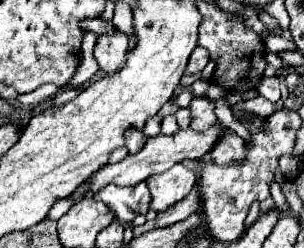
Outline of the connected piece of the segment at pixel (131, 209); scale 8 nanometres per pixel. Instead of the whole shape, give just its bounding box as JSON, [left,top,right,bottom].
[96,182,150,224]

